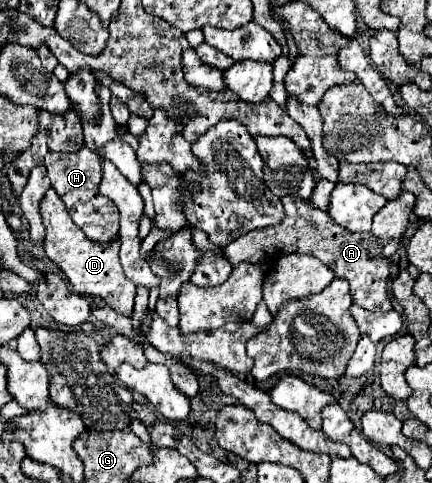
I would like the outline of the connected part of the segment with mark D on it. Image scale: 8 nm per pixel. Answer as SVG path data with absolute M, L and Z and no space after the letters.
M51 188L49 194L45 194L45 200L41 202L41 216L43 224L47 228L45 236L45 254L51 262L55 262L63 274L69 278L73 290L81 296L99 296L107 304L111 304L121 314L133 312L133 298L135 298L135 284L123 274L121 262L119 262L119 236L111 242L93 242L85 236L79 226L71 220L67 210L63 210L61 198Z

